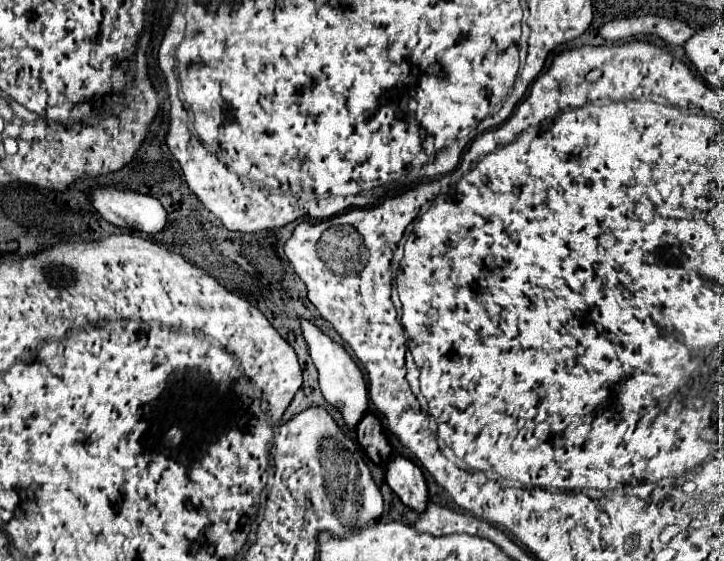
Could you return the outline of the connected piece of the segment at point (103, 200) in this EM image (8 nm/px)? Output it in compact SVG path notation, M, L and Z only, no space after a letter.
M103 187L93 191L93 207L103 219L117 227L137 229L149 235L167 229L167 211L155 197L149 195Z

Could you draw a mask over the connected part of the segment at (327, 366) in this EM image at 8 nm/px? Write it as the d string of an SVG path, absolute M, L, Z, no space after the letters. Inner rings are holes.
M301 321L301 329L303 329L305 341L309 343L309 355L319 371L319 385L321 385L323 397L343 415L345 425L349 429L355 429L359 425L359 421L367 415L367 407L369 407L367 383L365 383L361 369L355 365L355 361L349 357L349 353L339 343L335 343L331 337L327 337L319 327L315 327L309 321Z

